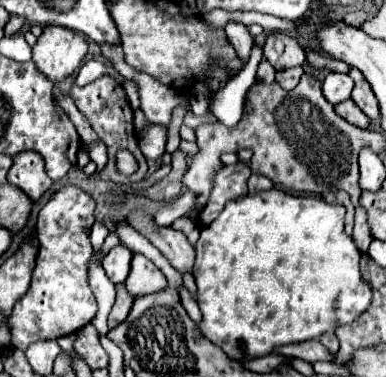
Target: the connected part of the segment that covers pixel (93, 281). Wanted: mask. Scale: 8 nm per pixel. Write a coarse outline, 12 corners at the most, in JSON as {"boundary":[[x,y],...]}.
{"boundary":[[92,255],[90,287],[98,301],[92,325],[108,333],[106,321],[114,305],[116,291],[104,269]]}

